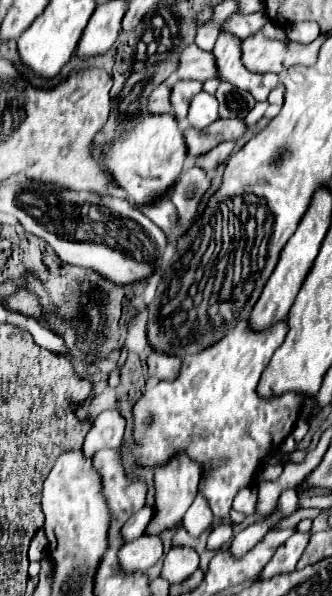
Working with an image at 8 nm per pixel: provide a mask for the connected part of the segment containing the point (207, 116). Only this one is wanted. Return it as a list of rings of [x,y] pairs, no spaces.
[[[198,93],[192,99],[190,111],[188,111],[188,121],[192,127],[202,129],[208,127],[218,119],[218,101],[214,95],[208,93]]]

